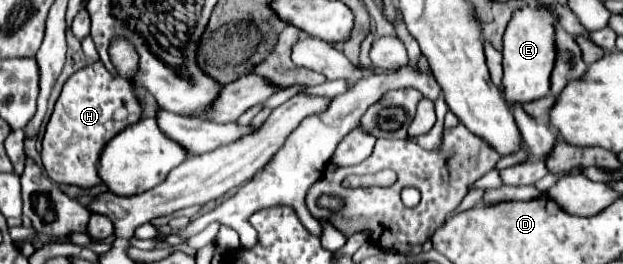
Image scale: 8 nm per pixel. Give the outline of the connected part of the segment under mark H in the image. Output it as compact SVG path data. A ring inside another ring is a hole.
M116 38L109 46L109 55L118 74L112 76L104 68L102 62L90 64L90 66L78 70L76 74L72 74L66 80L66 86L62 88L62 94L56 100L54 112L52 112L48 124L46 124L46 132L44 132L44 138L42 138L42 152L40 152L42 154L42 166L44 166L46 174L58 184L74 184L74 186L80 186L80 188L92 188L94 184L98 184L100 178L96 174L96 166L98 166L98 156L100 156L104 144L112 136L116 136L120 130L124 130L126 126L138 122L140 116L142 116L140 104L138 104L136 96L132 94L132 82L130 82L130 78L132 78L132 74L136 72L136 66L138 66L136 50L130 46L128 40Z

